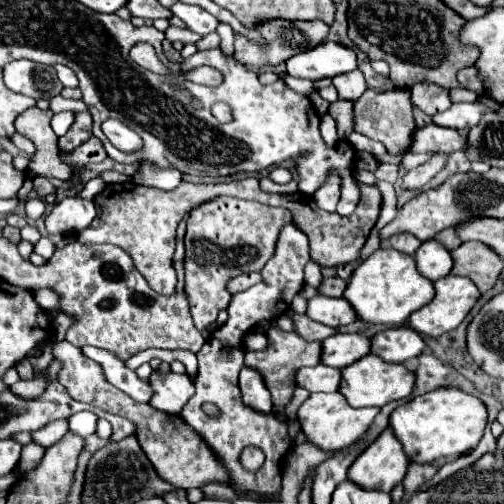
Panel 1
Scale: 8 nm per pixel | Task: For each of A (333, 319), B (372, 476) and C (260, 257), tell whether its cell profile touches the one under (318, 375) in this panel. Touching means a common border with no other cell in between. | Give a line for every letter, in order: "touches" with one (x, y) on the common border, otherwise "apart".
A: apart
B: apart
C: apart

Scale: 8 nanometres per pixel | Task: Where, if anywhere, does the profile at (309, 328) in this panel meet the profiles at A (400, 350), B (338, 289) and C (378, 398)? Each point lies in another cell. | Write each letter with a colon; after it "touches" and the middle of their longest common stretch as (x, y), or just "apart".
A: apart
B: apart
C: apart

